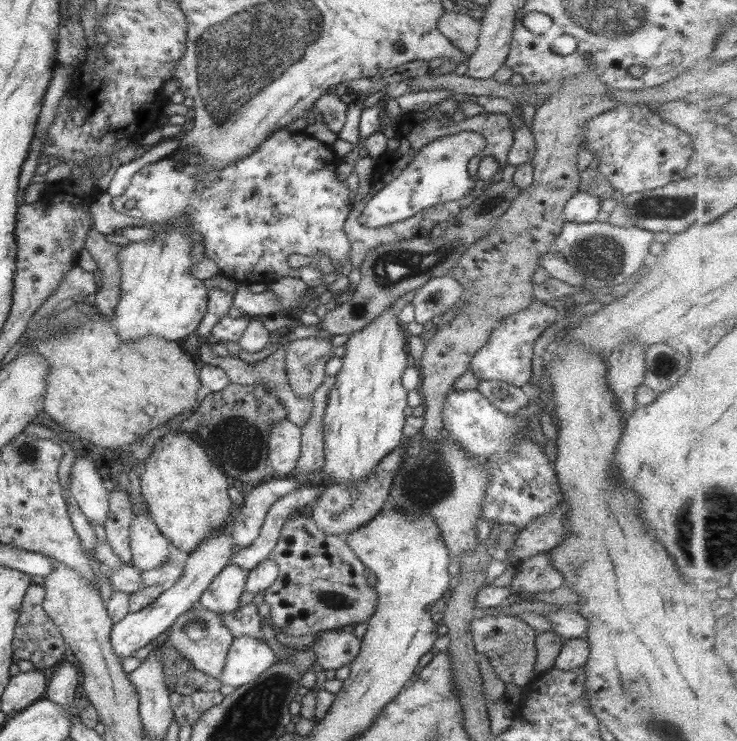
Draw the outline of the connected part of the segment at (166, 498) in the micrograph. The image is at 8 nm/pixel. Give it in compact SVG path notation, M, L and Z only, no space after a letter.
M176 428L161 438L160 446L147 459L141 492L158 531L172 541L178 552L186 555L196 551L202 539L222 529L232 513L225 472L208 457L198 439Z

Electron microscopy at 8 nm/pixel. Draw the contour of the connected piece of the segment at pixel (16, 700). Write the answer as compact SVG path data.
M20 671L15 677L10 677L1 698L1 709L4 714L11 716L34 704L46 689L46 676L43 671Z

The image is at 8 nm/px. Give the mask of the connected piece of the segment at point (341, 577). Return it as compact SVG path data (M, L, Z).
M300 516L284 524L280 539L268 555L278 565L279 576L264 593L264 602L270 606L267 622L279 632L297 637L333 631L347 624L366 622L374 614L376 588L370 588L366 566L344 540L343 535L323 534L312 518Z

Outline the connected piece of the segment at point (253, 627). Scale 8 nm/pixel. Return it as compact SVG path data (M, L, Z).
M253 602L233 610L231 613L217 613L217 615L233 637L250 636L262 641L260 631L263 620L258 614L258 607Z

